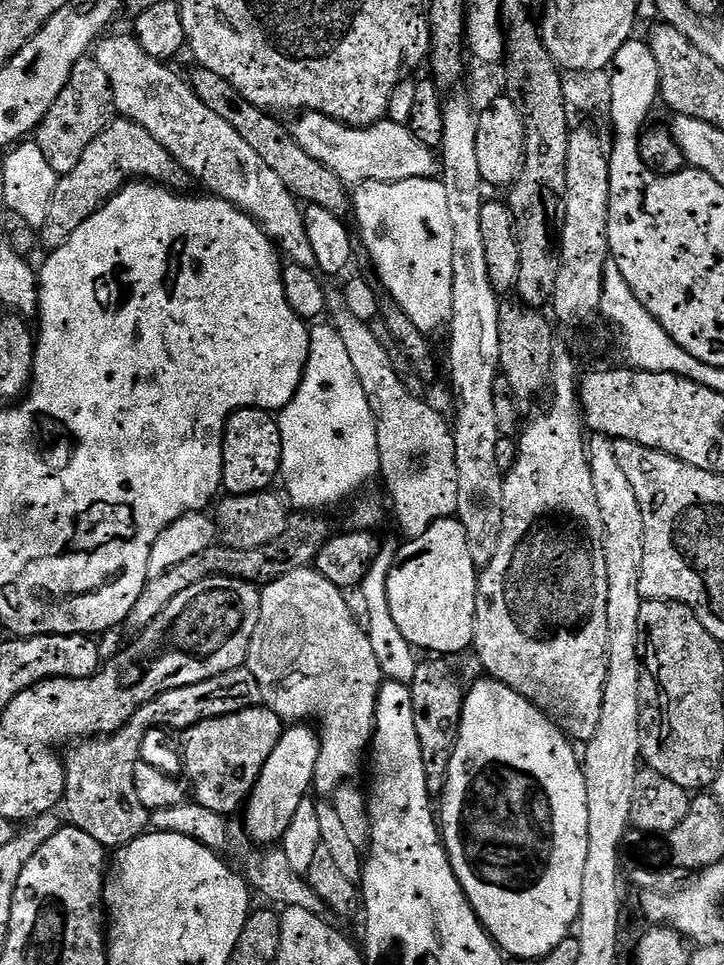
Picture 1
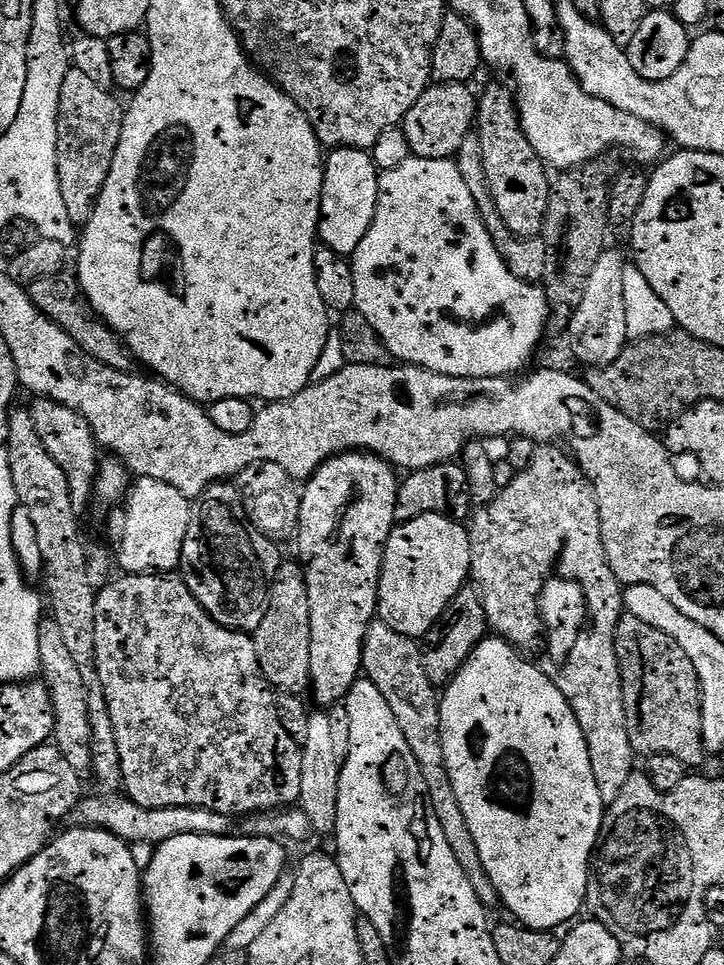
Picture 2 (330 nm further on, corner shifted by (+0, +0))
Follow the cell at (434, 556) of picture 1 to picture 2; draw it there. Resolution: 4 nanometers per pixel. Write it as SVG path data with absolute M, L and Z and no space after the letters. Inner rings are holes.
M422 514L413 520L397 523L384 547L384 565L380 571L379 619L390 630L413 638L422 638L442 618L442 610L450 606L450 598L458 594L470 580L472 555L468 529L459 520L451 520L438 514Z

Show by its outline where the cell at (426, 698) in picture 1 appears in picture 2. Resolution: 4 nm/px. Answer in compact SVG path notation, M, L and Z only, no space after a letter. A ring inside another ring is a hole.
M465 586L450 598L450 606L442 610L442 618L422 637L422 666L426 666L426 678L437 686L446 686L458 674L458 670L470 658L480 641L489 635L490 629L480 593L475 587Z

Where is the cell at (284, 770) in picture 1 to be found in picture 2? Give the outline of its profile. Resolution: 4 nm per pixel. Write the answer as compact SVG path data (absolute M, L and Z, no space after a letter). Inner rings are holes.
M363 450L342 452L331 456L313 476L309 476L302 488L300 497L300 522L298 537L300 536L299 563L304 570L304 581L308 587L310 598L310 692L316 695L317 705L331 706L341 703L348 692L355 686L362 676L362 646L366 638L366 630L378 616L380 603L380 571L384 565L384 547L390 538L396 519L396 489L398 487L398 472L388 461L380 456L371 455Z

